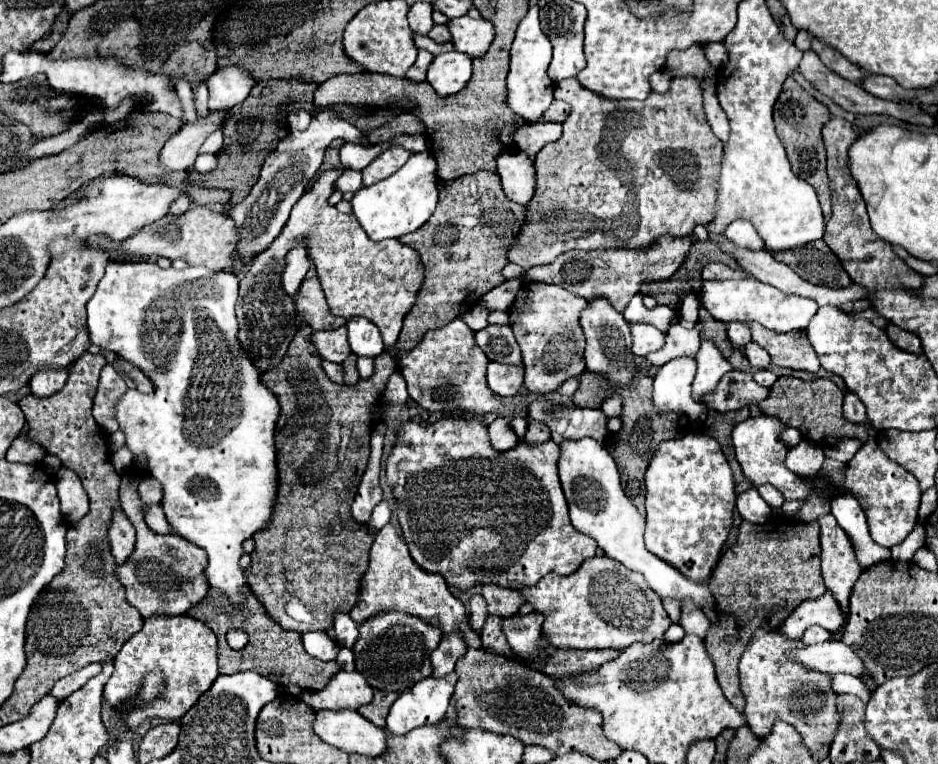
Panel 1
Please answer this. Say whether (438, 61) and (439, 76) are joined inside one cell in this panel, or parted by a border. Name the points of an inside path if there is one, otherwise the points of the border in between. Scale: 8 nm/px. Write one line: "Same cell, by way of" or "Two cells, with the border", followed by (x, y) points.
Same cell, by way of (439, 69)

